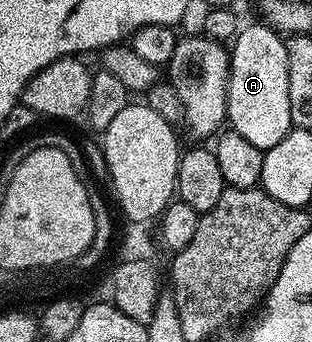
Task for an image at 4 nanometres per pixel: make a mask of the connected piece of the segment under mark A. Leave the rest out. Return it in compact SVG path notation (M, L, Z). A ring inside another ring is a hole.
M262 22L254 23L248 28L247 25L240 27L239 35L229 48L231 69L227 79L226 123L237 134L241 134L241 138L253 142L253 146L266 150L277 146L277 142L281 142L281 138L285 138L285 134L292 129L289 108L289 58L284 37Z

